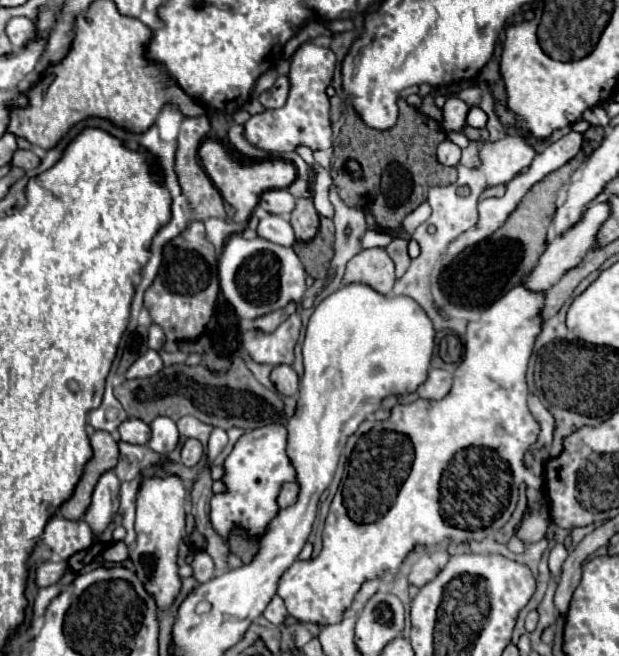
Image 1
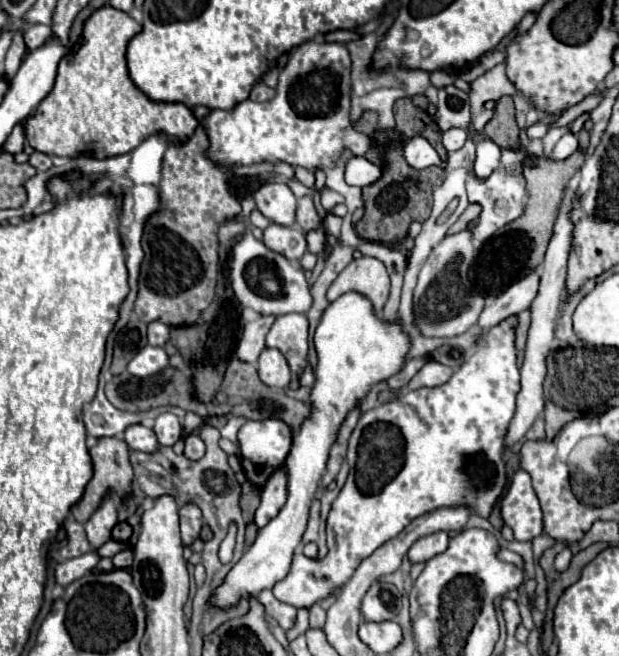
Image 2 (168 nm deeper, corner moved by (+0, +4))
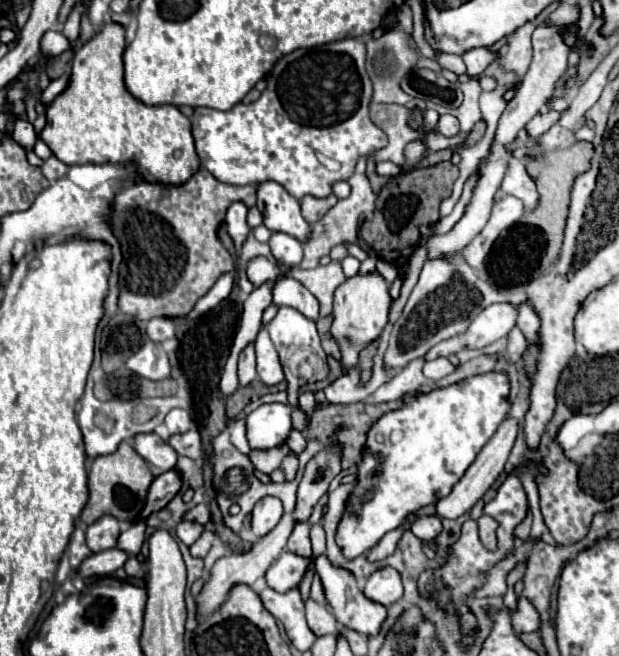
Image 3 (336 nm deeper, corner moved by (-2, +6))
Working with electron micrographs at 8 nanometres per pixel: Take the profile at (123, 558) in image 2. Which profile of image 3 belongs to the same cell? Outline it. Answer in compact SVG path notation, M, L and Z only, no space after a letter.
M129 557L129 561L125 563L125 571L129 577L135 577L135 579L143 579L145 577L145 571L143 571L143 565L137 557Z

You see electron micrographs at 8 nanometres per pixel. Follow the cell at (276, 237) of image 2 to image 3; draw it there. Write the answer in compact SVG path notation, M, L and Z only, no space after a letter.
M273 233L269 245L273 257L287 267L297 267L303 259L303 243L295 237L289 237L285 233Z

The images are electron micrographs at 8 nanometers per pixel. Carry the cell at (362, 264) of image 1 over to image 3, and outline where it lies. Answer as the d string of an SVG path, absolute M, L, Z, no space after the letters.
M379 273L371 275L355 275L347 279L337 291L333 301L333 325L331 335L339 345L341 351L341 365L345 371L355 369L359 365L359 353L369 345L369 341L375 341L381 337L385 325L387 325L387 313L391 307L389 297L389 285Z

